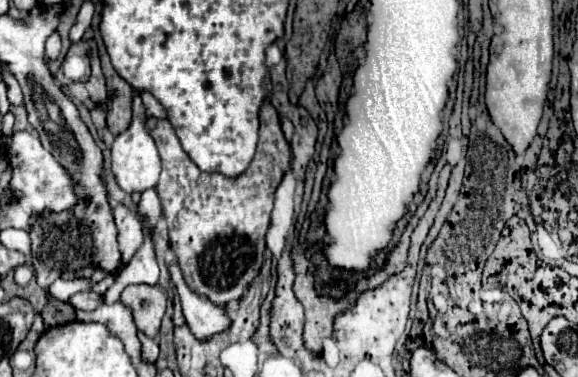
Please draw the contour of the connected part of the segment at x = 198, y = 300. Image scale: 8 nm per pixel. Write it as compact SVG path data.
M176 262L170 264L170 274L172 274L172 282L178 290L180 302L182 302L182 310L184 310L184 318L192 330L192 334L198 340L208 340L224 330L230 328L230 318L226 314L224 308L212 304L206 296L192 292L184 278L180 268L176 266Z

